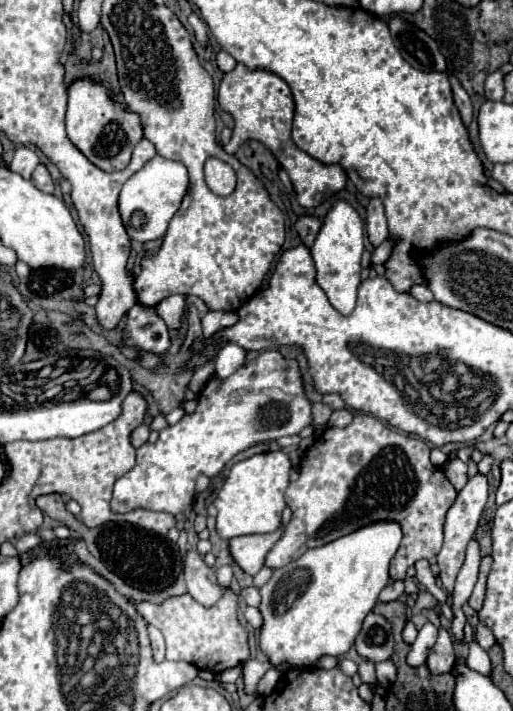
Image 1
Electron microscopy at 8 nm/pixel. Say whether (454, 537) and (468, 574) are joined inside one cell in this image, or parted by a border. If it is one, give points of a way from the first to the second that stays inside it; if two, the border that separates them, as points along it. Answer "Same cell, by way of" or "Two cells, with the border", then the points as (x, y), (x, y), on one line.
Two cells, with the border (451, 594), (454, 590), (457, 574), (465, 561), (467, 546), (475, 538)

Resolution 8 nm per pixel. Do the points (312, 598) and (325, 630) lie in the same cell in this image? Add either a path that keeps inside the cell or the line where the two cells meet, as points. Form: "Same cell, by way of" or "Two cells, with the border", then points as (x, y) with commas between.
Same cell, by way of (323, 631)

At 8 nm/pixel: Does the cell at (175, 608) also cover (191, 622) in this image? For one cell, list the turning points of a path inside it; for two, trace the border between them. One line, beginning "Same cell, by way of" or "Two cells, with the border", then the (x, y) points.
Same cell, by way of (184, 616)

